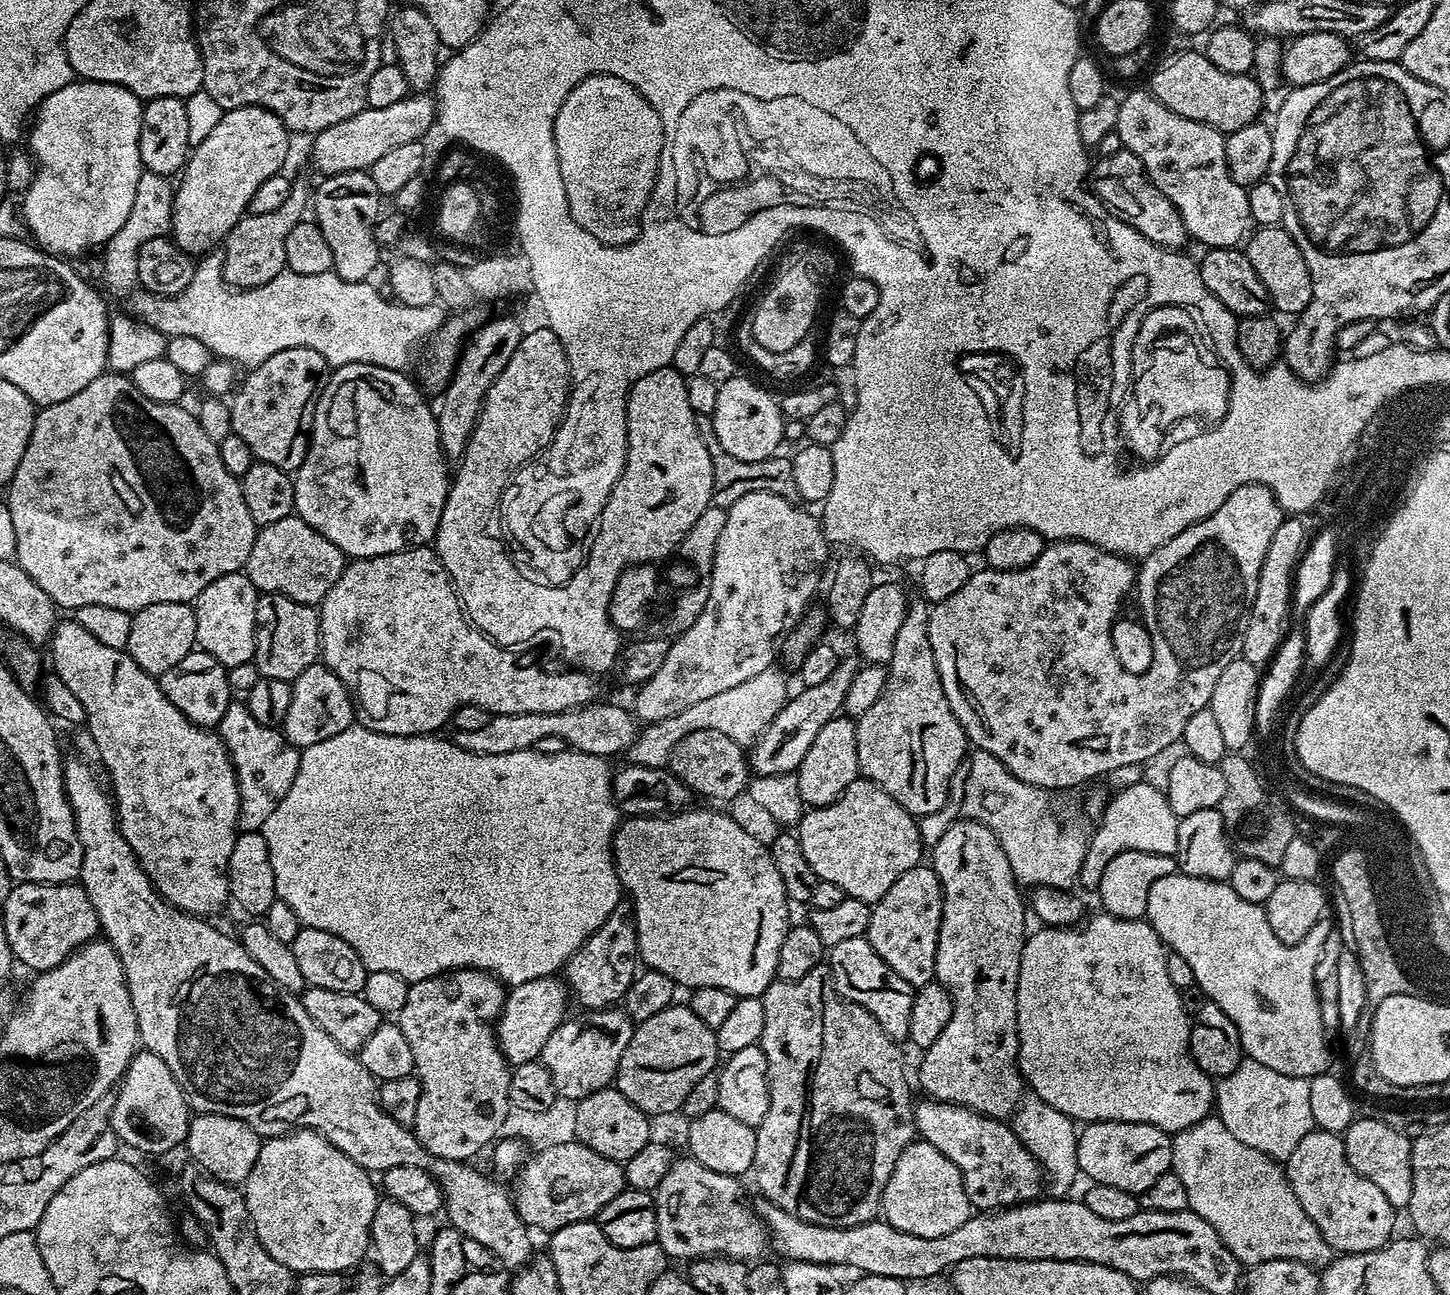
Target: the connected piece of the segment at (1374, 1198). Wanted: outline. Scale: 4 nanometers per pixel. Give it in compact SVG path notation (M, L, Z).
M1313 1130L1302 1138L1286 1161L1288 1181L1294 1190L1294 1198L1302 1202L1302 1210L1310 1214L1310 1222L1318 1226L1322 1238L1331 1246L1333 1253L1347 1254L1349 1252L1377 1252L1393 1239L1392 1227L1396 1224L1397 1209L1386 1202L1386 1194L1370 1182L1370 1178L1362 1178L1354 1166L1346 1158L1343 1139L1334 1132Z

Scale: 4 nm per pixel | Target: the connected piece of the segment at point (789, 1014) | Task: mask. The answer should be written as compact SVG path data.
M821 966L810 970L810 974L797 980L777 978L764 991L762 999L766 1010L766 1026L762 1026L762 1038L759 1046L766 1054L770 1106L766 1110L766 1118L756 1127L752 1172L754 1177L756 1176L757 1186L760 1187L759 1195L782 1210L794 1214L800 1220L831 1228L849 1228L877 1219L882 1212L886 1182L890 1182L890 1174L894 1174L894 1166L898 1162L902 1150L906 1150L906 1146L918 1136L914 1099L912 1100L912 1092L908 1089L908 1076L904 1073L903 1066L900 1065L900 1052L896 1049L899 1047L892 1046L888 1052L889 1039L882 1030L882 1026L862 1006L842 999L836 992L836 986L832 983L827 967Z

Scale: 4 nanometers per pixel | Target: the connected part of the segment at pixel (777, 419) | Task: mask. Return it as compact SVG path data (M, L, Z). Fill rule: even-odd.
M743 374L731 376L720 385L718 403L711 418L714 434L718 434L718 442L722 442L722 450L726 450L726 454L734 454L734 458L742 458L742 462L762 462L777 455L781 451L780 444L785 443L786 417L781 401L775 400L766 389L759 388Z

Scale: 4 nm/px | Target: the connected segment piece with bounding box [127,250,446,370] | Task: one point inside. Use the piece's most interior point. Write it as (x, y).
(348, 323)

